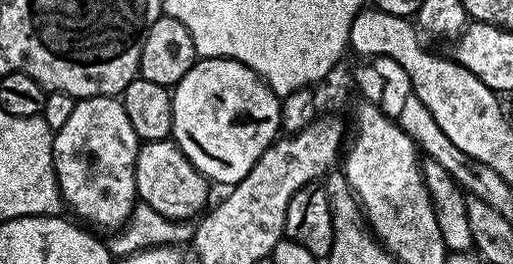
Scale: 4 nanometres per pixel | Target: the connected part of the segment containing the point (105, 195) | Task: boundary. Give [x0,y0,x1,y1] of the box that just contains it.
[52,97,141,231]

